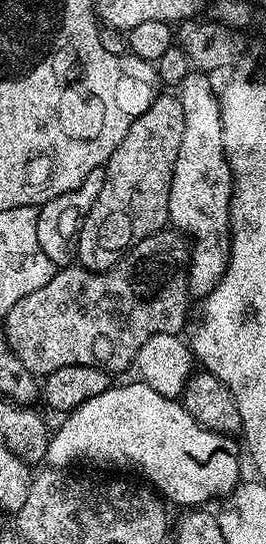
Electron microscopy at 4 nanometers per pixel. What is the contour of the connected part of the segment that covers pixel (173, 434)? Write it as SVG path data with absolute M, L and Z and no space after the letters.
M136 382L136 384L123 384L112 386L104 390L101 394L97 394L97 398L89 398L89 402L81 402L79 408L74 408L71 412L66 413L62 417L63 425L59 429L50 433L47 441L47 459L46 463L53 468L70 469L70 464L75 464L78 460L96 460L99 464L116 464L119 468L140 468L147 477L146 483L154 488L160 496L166 498L172 505L187 504L183 506L203 506L208 502L206 500L215 500L230 496L231 491L241 483L241 475L239 476L239 448L234 444L230 435L214 432L213 430L205 430L190 414L183 409L182 403L178 399L167 399L155 390L151 389L147 384Z

